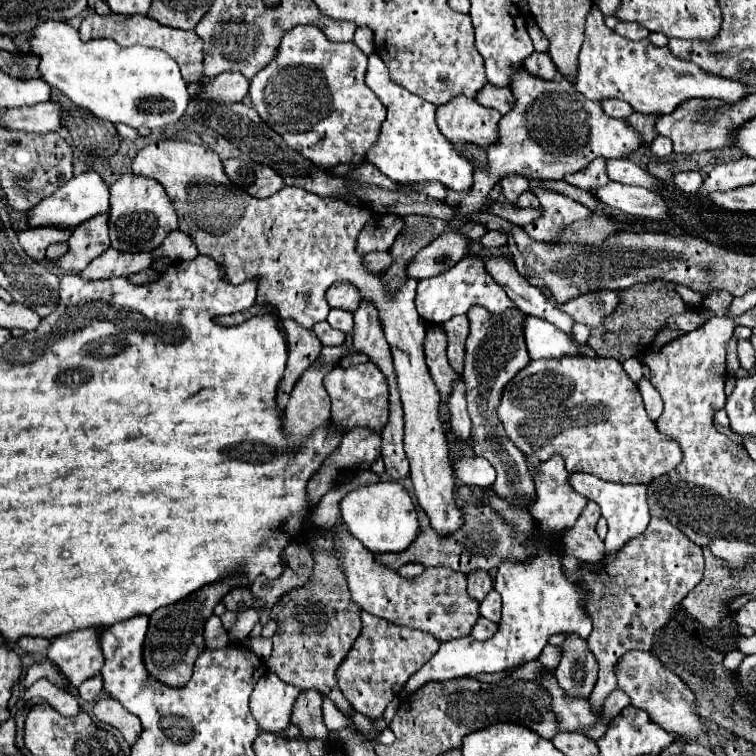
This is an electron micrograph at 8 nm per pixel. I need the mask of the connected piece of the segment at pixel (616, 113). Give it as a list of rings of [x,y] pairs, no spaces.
[[[604,100],[602,108],[608,116],[620,118],[620,120],[626,120],[634,112],[632,106],[628,106],[628,102],[624,102],[624,100]]]

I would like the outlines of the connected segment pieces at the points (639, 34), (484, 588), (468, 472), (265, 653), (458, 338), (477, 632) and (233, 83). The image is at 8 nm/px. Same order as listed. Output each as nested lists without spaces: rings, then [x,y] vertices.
[[[620,22],[620,26],[616,26],[614,30],[628,40],[642,40],[642,38],[648,38],[648,34],[650,34],[644,26],[634,24],[634,22]]]
[[[472,572],[468,574],[468,594],[476,600],[484,600],[484,596],[494,588],[494,580],[488,572]]]
[[[464,456],[452,464],[458,480],[472,488],[490,488],[496,480],[496,470],[490,466],[486,458],[480,456]]]
[[[254,638],[252,640],[252,650],[262,658],[262,660],[268,660],[270,656],[270,650],[272,650],[272,642],[270,640],[264,640],[264,638]]]
[[[456,316],[442,324],[448,334],[448,362],[454,372],[462,372],[464,368],[464,342],[468,338],[468,318]]]
[[[480,618],[470,636],[476,640],[488,640],[488,638],[492,638],[492,634],[496,634],[496,630],[498,630],[496,622],[488,622],[486,618]]]
[[[224,72],[210,80],[204,86],[204,92],[200,98],[206,98],[206,102],[240,102],[244,94],[248,92],[248,82],[242,74],[236,72]]]

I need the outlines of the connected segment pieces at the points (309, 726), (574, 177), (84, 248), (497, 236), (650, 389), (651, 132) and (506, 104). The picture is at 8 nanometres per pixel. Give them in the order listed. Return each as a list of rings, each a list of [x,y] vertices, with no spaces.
[[[302,690],[302,694],[294,702],[292,724],[302,730],[304,738],[328,740],[328,730],[322,722],[322,694],[316,690]]]
[[[596,158],[592,160],[584,170],[574,172],[574,174],[566,174],[564,180],[572,186],[578,186],[582,190],[596,190],[600,186],[604,186],[608,182],[608,174],[606,174],[606,158]]]
[[[98,214],[96,218],[90,218],[74,230],[74,234],[68,240],[68,254],[64,254],[64,258],[52,264],[66,272],[78,274],[84,270],[84,266],[88,266],[108,248],[108,214]]]
[[[498,230],[486,232],[486,234],[480,238],[480,242],[482,242],[484,248],[500,248],[500,246],[506,246],[508,234],[506,234],[506,232],[498,232]]]
[[[642,378],[640,380],[640,392],[642,392],[642,398],[644,398],[644,404],[646,404],[646,412],[652,420],[658,420],[660,414],[662,414],[662,398],[658,394],[658,390],[650,384],[650,380]]]
[[[632,114],[626,122],[628,126],[632,126],[632,130],[636,130],[640,136],[642,136],[642,146],[648,146],[656,136],[658,136],[658,130],[656,130],[656,118],[660,118],[662,114]]]
[[[486,84],[478,94],[476,94],[476,102],[480,102],[486,108],[496,108],[502,114],[508,114],[508,108],[512,108],[514,102],[514,94],[510,88],[496,88]]]

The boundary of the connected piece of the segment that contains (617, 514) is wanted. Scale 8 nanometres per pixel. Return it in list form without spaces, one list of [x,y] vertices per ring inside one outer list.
[[[584,472],[572,474],[570,484],[574,486],[574,490],[578,490],[588,500],[592,500],[600,506],[602,516],[608,522],[608,536],[604,540],[606,554],[616,554],[628,540],[640,536],[646,530],[646,526],[650,522],[650,512],[648,512],[648,504],[646,504],[646,486],[644,484],[616,484],[616,482],[606,482],[606,480],[600,480],[596,476],[584,474]]]

